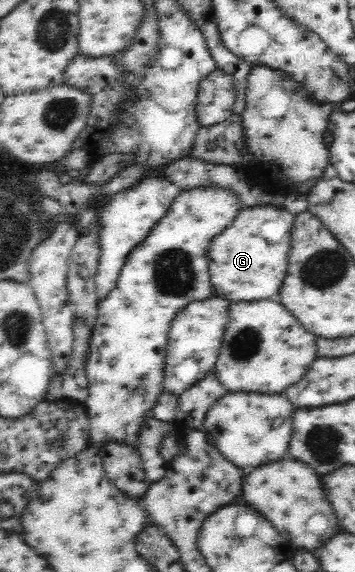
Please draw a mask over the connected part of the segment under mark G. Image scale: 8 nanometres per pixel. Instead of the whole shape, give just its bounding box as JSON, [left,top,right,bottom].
[208,200,295,302]

